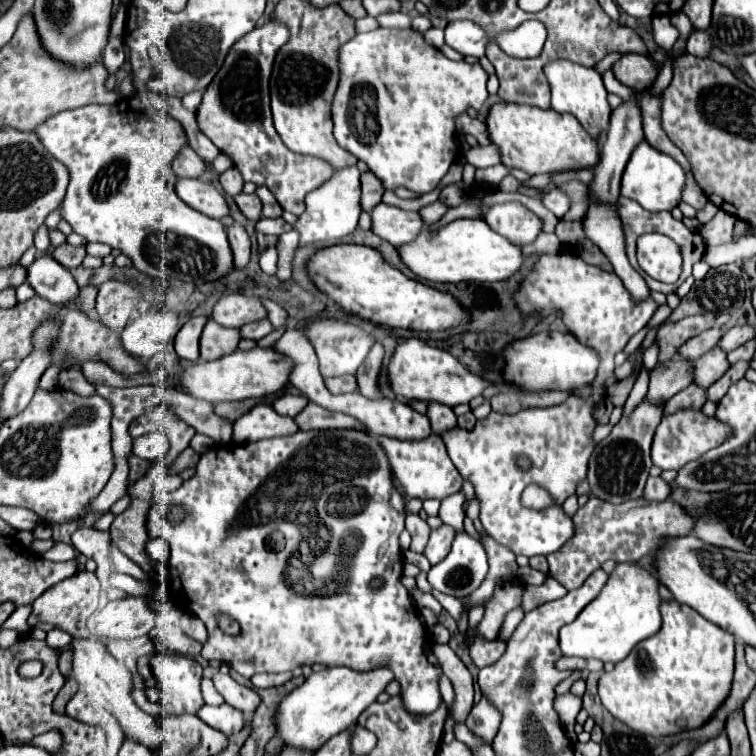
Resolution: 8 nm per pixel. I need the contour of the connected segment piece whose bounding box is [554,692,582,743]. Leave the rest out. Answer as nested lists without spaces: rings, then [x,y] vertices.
[[[564,694],[564,696],[556,696],[556,702],[554,702],[554,708],[558,712],[560,723],[571,742],[575,743],[577,734],[574,727],[576,724],[576,717],[582,708],[582,698],[574,696],[574,694]]]

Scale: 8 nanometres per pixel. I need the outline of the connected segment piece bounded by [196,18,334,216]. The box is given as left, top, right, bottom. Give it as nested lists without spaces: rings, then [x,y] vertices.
[[[270,18],[264,26],[258,26],[252,32],[244,34],[228,52],[222,68],[206,88],[196,118],[200,130],[220,148],[220,152],[232,158],[244,182],[266,186],[278,198],[278,204],[284,210],[300,216],[304,212],[304,196],[330,180],[334,176],[334,170],[320,158],[290,152],[274,130],[268,82],[274,58],[280,46],[288,44],[288,40],[288,26],[284,26],[284,22],[278,22],[276,18]]]

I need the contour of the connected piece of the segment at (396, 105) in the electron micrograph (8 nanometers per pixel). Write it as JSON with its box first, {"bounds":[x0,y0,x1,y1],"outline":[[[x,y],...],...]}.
{"bounds":[332,28,488,194],"outline":[[[376,28],[372,32],[366,32],[366,34],[356,34],[350,42],[346,42],[344,46],[340,46],[340,86],[338,86],[338,92],[334,96],[334,102],[332,102],[332,120],[334,120],[334,138],[336,142],[352,152],[358,160],[366,162],[368,168],[374,172],[374,176],[382,182],[382,186],[386,190],[396,190],[400,186],[412,190],[414,194],[426,194],[426,192],[432,192],[434,188],[438,188],[440,180],[446,176],[446,172],[450,170],[450,166],[454,164],[454,160],[458,158],[460,154],[460,146],[456,142],[456,118],[460,114],[466,114],[468,108],[474,108],[474,110],[480,110],[482,104],[486,102],[488,98],[488,90],[486,90],[486,82],[488,82],[488,74],[484,72],[484,68],[480,64],[468,64],[468,62],[454,62],[450,58],[446,58],[442,54],[442,50],[426,44],[424,36],[420,32],[414,32],[412,28]]]}

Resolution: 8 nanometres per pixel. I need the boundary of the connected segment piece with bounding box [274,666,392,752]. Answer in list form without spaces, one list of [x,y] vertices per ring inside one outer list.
[[[338,666],[326,668],[324,672],[314,672],[302,686],[294,688],[278,704],[278,710],[274,714],[276,736],[282,740],[284,746],[316,752],[324,742],[328,742],[328,738],[356,724],[358,716],[376,700],[380,692],[384,692],[390,680],[392,674],[388,674],[388,670],[356,674],[354,670],[344,670],[344,666]]]

